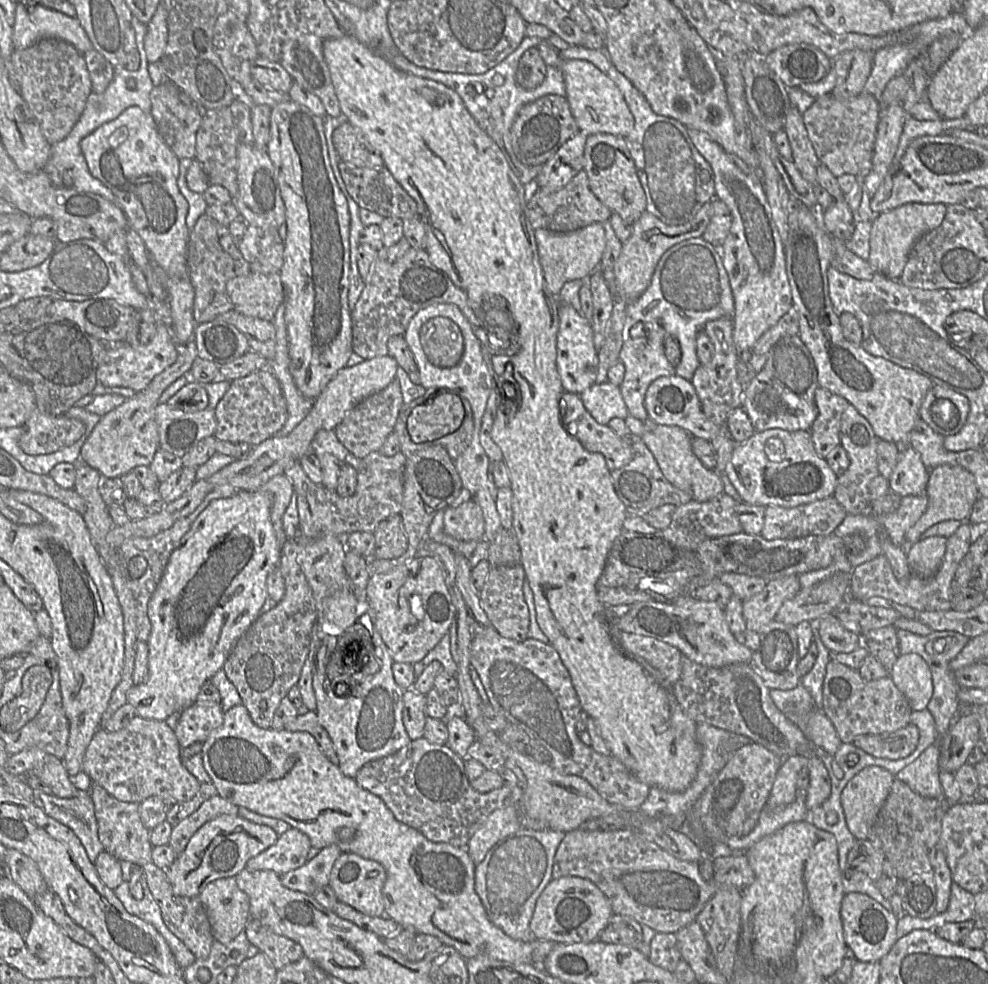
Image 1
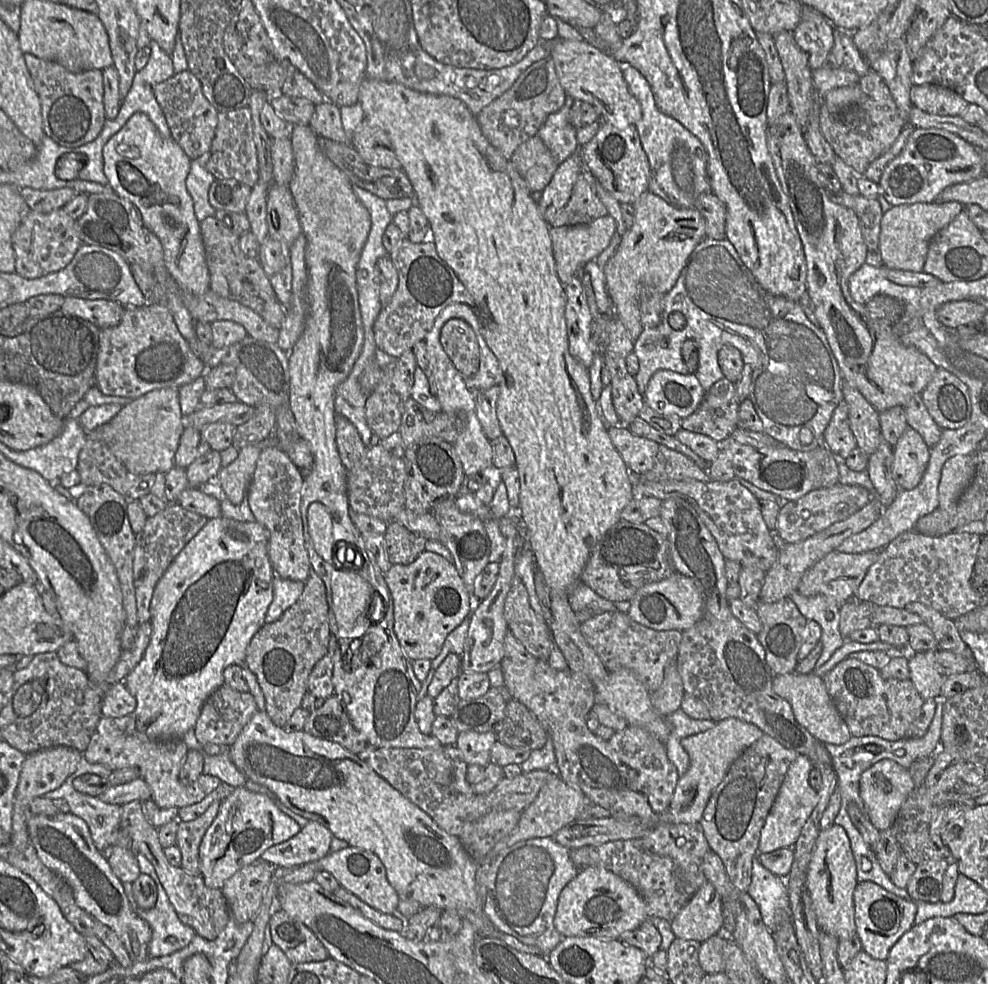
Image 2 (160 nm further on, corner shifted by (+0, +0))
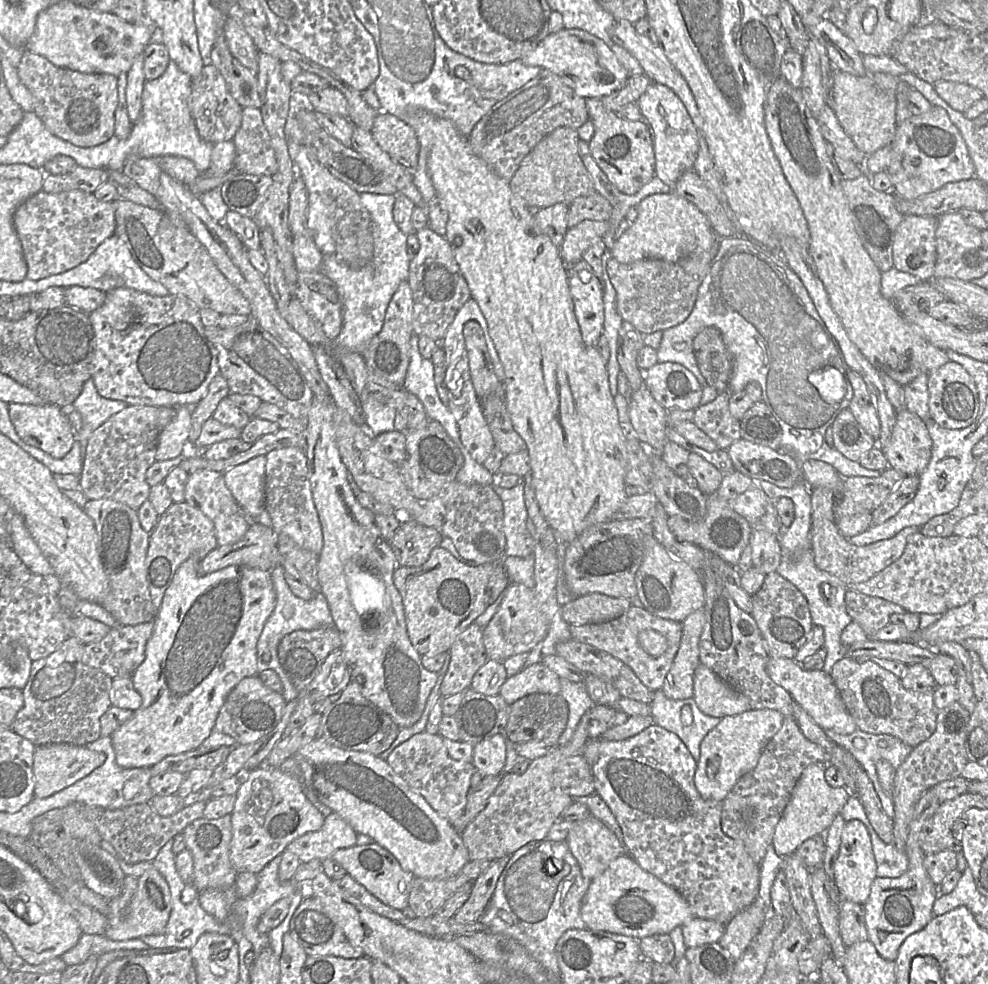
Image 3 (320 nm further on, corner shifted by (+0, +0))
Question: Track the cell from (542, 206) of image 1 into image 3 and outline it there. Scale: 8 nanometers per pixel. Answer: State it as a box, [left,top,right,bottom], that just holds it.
[567,191,613,228]

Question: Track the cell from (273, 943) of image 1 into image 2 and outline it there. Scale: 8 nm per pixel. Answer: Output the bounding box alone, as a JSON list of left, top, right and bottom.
[268,911,330,963]

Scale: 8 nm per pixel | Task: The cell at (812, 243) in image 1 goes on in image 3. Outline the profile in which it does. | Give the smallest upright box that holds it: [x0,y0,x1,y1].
[765,75,949,386]

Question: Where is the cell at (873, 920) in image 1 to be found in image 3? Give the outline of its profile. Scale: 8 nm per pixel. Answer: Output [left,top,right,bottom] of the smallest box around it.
[863,789,940,961]

